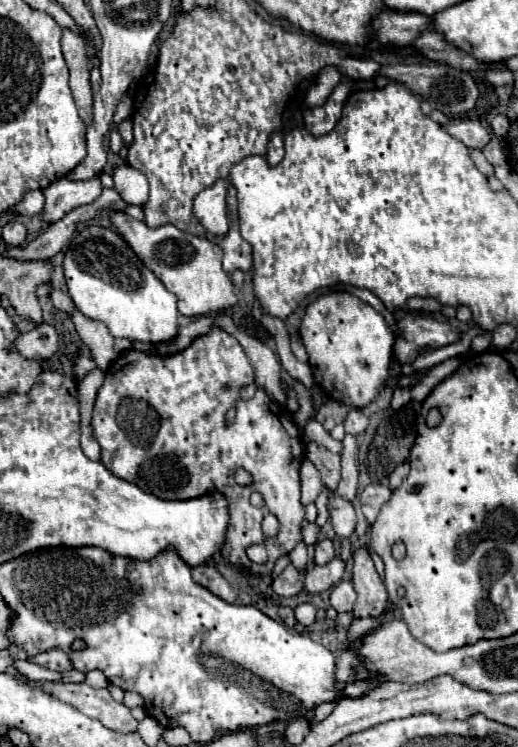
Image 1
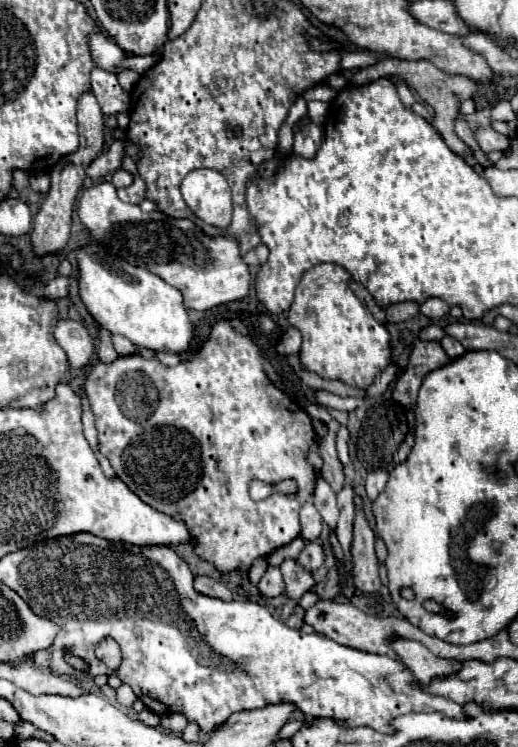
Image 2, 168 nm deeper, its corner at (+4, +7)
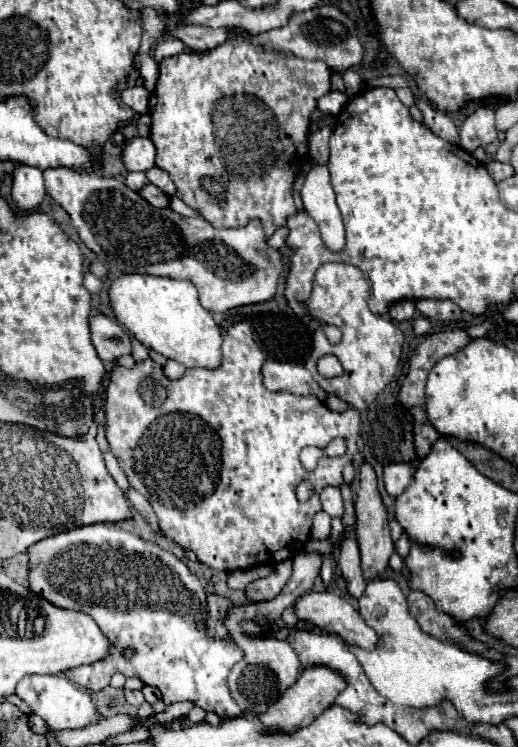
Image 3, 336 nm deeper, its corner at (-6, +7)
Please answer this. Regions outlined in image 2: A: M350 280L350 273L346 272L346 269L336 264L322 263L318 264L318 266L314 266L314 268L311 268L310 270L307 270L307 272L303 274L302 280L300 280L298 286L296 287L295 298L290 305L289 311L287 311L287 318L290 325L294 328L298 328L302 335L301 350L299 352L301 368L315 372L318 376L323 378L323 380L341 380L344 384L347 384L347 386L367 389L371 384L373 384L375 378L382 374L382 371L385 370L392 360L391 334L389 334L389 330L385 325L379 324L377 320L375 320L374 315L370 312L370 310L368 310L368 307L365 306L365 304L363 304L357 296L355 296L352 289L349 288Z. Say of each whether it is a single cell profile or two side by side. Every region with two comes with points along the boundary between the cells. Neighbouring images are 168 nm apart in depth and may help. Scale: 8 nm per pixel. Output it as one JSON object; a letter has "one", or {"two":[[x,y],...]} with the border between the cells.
{"A":"one"}

